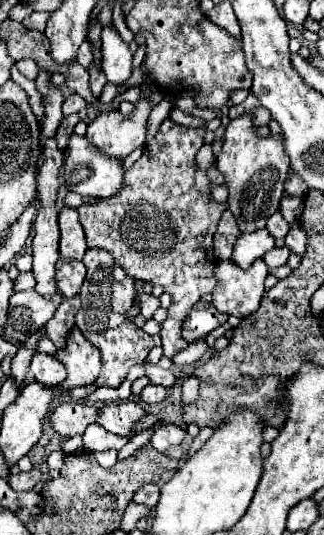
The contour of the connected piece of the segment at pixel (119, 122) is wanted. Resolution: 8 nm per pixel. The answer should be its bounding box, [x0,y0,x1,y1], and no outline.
[86,81,154,157]

